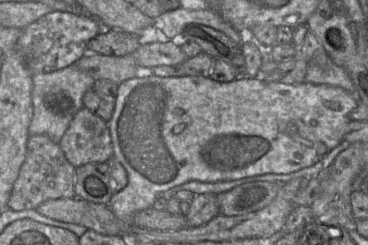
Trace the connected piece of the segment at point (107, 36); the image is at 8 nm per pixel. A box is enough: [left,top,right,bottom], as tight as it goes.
[87,29,140,56]

